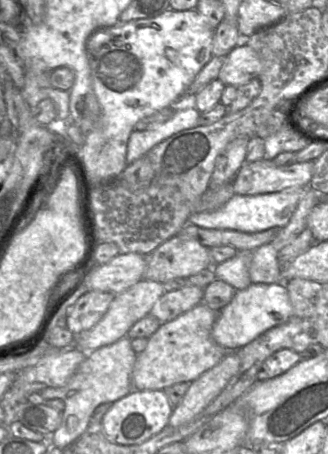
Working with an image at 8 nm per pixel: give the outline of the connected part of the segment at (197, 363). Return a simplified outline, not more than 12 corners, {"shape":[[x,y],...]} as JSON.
{"shape":[[200,303],[137,355],[133,390],[192,383],[227,355]]}

